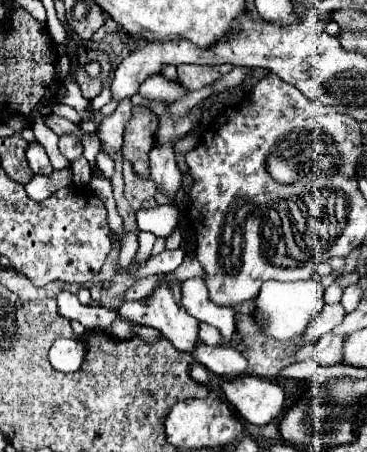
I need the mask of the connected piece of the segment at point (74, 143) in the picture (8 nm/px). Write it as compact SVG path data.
M63 135L59 139L59 151L69 159L69 163L73 163L75 159L79 159L83 155L83 145L77 137L73 135Z

